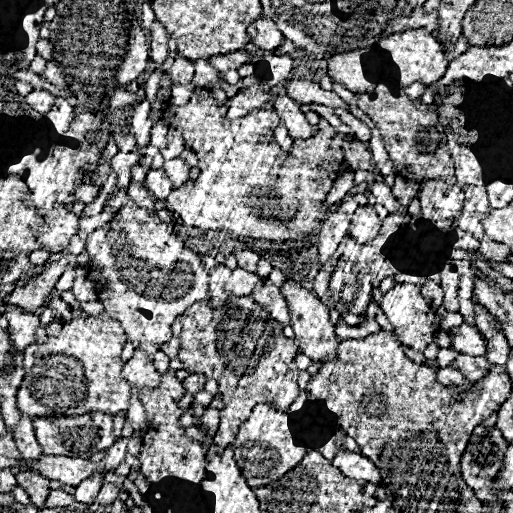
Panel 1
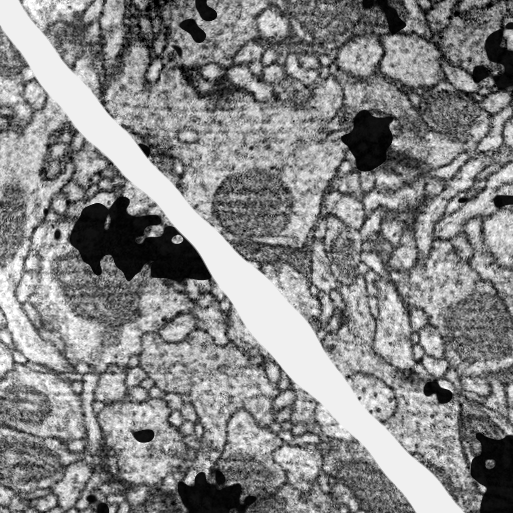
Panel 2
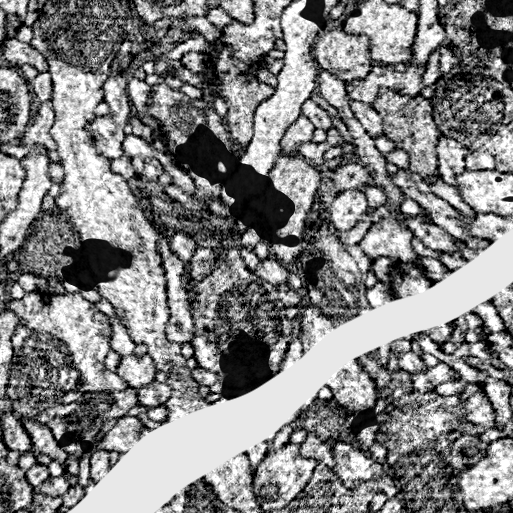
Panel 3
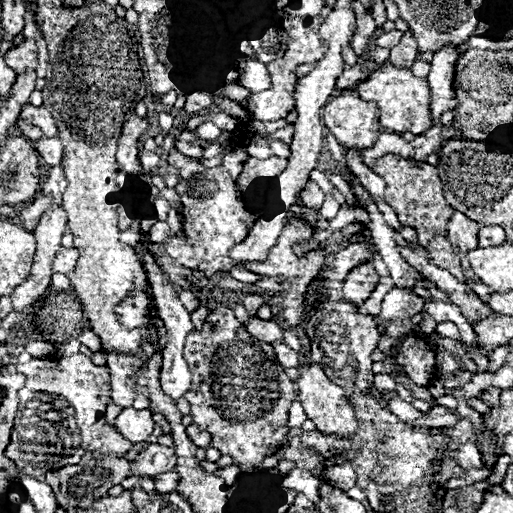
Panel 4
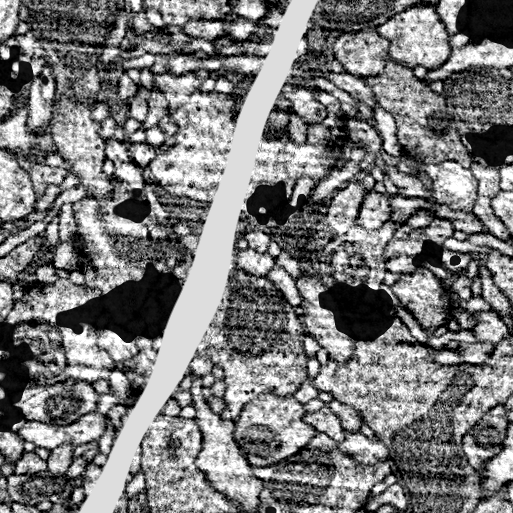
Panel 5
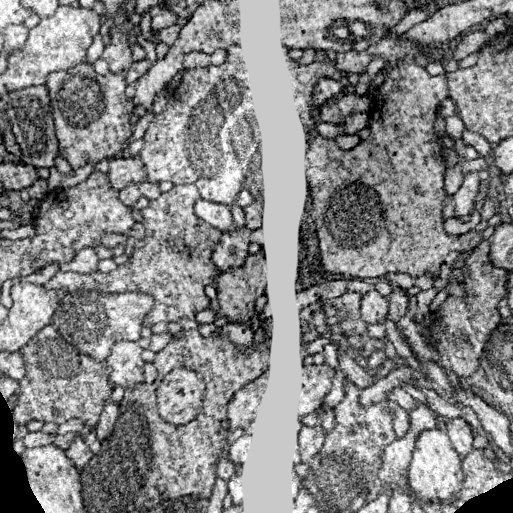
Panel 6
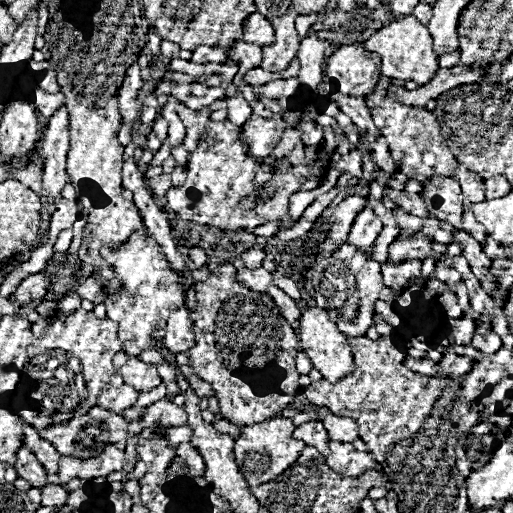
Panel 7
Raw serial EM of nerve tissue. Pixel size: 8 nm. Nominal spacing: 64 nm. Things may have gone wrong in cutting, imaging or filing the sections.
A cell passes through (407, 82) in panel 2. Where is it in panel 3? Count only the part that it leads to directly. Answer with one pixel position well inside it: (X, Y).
(392, 30)

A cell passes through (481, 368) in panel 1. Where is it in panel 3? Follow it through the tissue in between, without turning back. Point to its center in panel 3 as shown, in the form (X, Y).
(442, 373)

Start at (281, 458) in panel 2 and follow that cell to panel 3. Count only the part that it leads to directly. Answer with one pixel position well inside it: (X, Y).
(312, 447)

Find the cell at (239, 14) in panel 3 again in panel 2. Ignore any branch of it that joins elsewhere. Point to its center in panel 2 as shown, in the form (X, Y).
(274, 27)

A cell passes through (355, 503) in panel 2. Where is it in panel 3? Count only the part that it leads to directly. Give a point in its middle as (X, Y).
(353, 468)

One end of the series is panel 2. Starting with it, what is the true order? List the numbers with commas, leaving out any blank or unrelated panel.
2, 6, 1, 5, 7, 4, 3

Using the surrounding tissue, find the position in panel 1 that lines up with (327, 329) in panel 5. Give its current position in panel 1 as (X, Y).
(320, 346)

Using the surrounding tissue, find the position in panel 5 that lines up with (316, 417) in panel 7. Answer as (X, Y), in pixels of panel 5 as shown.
(326, 401)

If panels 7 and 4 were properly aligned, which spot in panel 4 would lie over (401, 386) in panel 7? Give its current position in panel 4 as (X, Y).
(395, 438)

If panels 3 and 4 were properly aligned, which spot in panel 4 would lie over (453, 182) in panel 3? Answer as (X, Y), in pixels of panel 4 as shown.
(462, 254)

